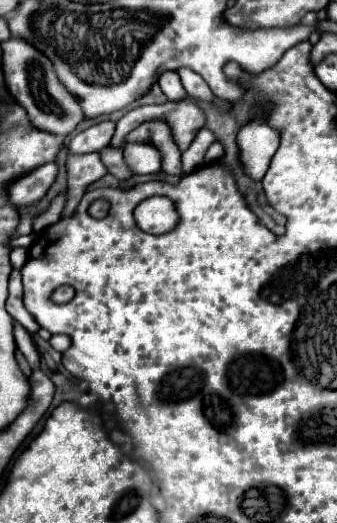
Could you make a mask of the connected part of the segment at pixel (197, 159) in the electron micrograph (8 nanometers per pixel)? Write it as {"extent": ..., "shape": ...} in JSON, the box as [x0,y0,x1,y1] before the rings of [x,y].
{"extent":[182,128,216,174],"shape":[[[202,128],[200,134],[196,134],[190,148],[186,152],[182,152],[182,170],[184,170],[184,174],[190,174],[190,172],[198,170],[200,166],[204,166],[204,154],[206,154],[208,146],[214,140],[216,140],[216,136],[206,128]]]}

